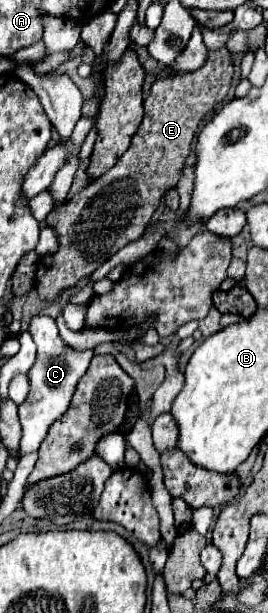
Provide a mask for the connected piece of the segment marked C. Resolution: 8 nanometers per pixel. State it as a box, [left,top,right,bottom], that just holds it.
[18,315,94,455]

